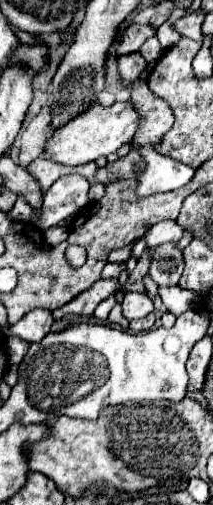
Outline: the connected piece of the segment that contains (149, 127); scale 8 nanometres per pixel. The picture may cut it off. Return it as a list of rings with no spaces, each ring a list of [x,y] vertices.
[[[139,81],[131,89],[131,103],[141,113],[141,125],[133,137],[133,143],[137,145],[153,145],[157,143],[165,131],[173,125],[173,113],[169,105],[159,99],[145,81]]]

